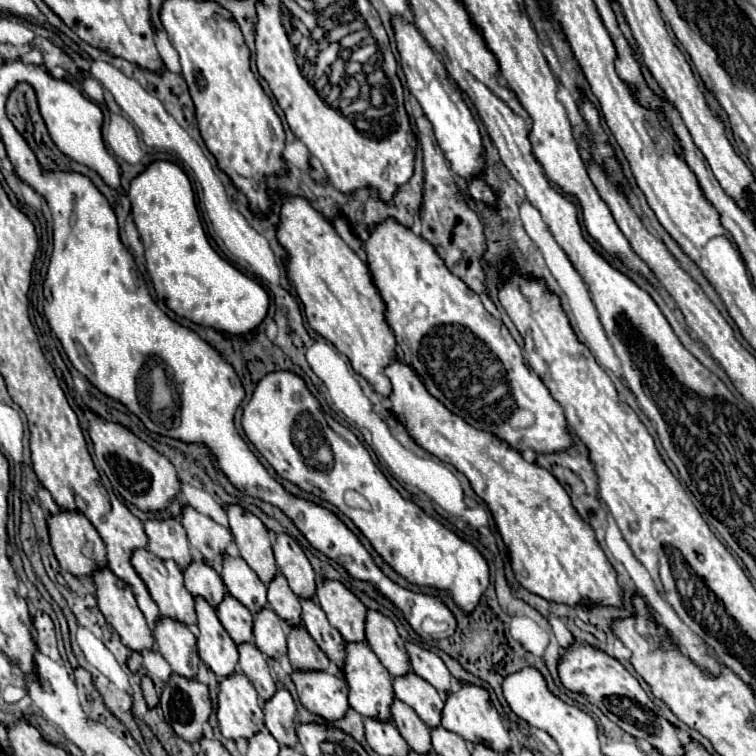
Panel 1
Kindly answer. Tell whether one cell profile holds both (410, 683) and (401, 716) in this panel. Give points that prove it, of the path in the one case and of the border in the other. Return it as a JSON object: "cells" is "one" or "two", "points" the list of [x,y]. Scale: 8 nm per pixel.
{"cells":"two","points":[[395,698],[412,707],[418,714],[418,717],[429,728]]}

